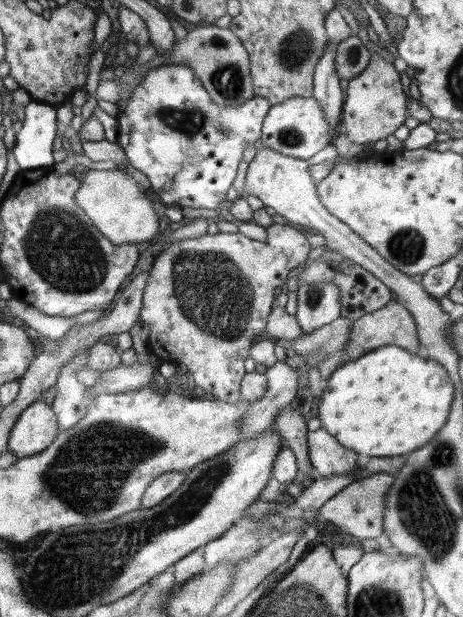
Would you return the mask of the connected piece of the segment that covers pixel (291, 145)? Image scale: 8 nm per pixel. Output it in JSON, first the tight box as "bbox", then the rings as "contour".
{"bbox":[261,97,331,161],"contour":[[[291,97],[272,105],[262,123],[261,141],[269,149],[286,157],[308,161],[331,142],[331,125],[323,117],[317,99],[311,97]]]}

